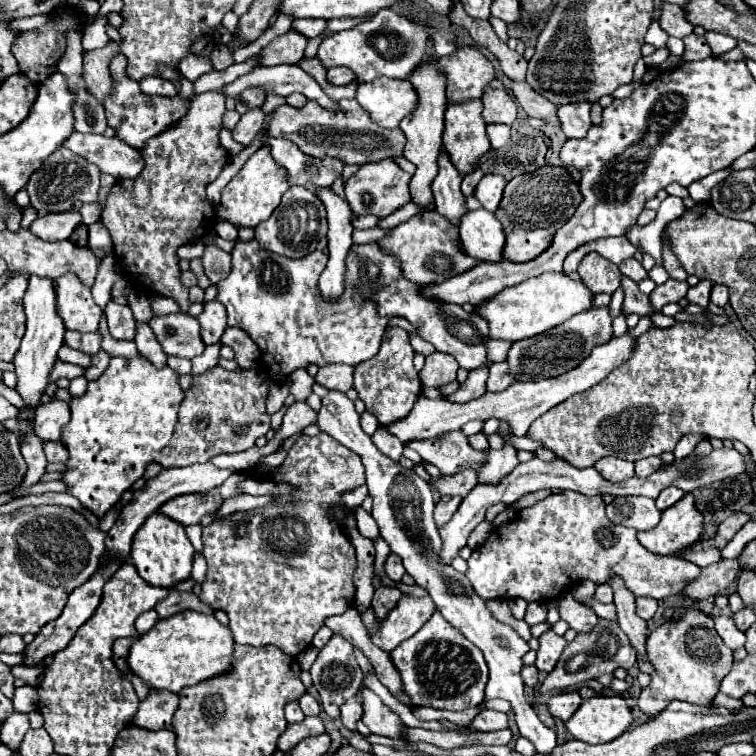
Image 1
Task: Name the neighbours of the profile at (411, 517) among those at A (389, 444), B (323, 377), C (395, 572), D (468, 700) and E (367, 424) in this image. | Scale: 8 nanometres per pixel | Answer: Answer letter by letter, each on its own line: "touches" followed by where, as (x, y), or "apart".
A: touches (381, 451)
B: touches (338, 390)
C: touches (401, 559)
D: touches (473, 645)
E: touches (361, 427)

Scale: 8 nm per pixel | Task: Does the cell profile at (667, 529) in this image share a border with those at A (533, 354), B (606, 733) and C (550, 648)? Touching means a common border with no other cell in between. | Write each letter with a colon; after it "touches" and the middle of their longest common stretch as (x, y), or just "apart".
A: apart
B: apart
C: apart

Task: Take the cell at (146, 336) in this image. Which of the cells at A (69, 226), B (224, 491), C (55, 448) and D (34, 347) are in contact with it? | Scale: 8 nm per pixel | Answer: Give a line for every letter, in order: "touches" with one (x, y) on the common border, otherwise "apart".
A: apart
B: apart
C: apart
D: apart

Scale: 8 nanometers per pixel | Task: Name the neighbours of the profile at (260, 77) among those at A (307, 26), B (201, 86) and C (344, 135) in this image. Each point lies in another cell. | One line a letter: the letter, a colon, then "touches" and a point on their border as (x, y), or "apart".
A: apart
B: touches (241, 76)
C: touches (328, 109)

